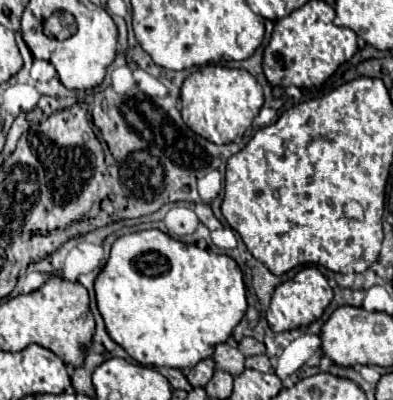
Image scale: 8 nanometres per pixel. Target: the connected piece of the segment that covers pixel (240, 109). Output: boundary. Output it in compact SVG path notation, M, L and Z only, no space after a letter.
M208 64L192 72L182 84L180 98L182 120L186 122L186 126L214 144L228 144L236 136L242 136L252 126L254 116L264 106L262 86L250 72L220 64Z

